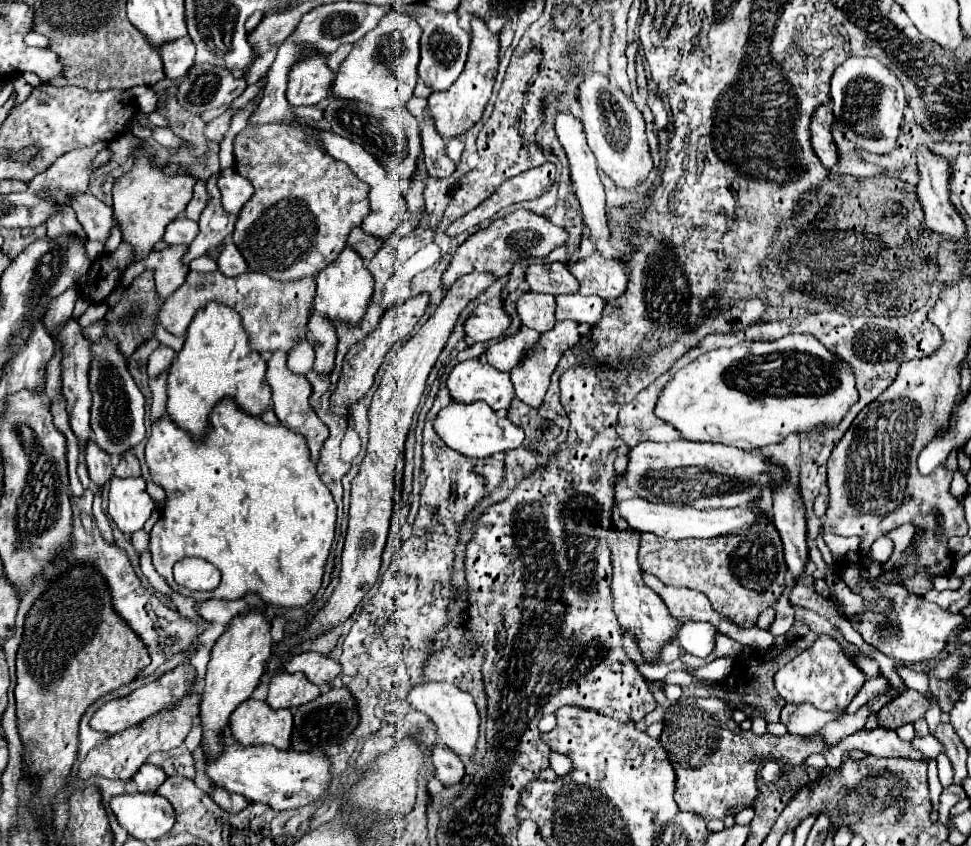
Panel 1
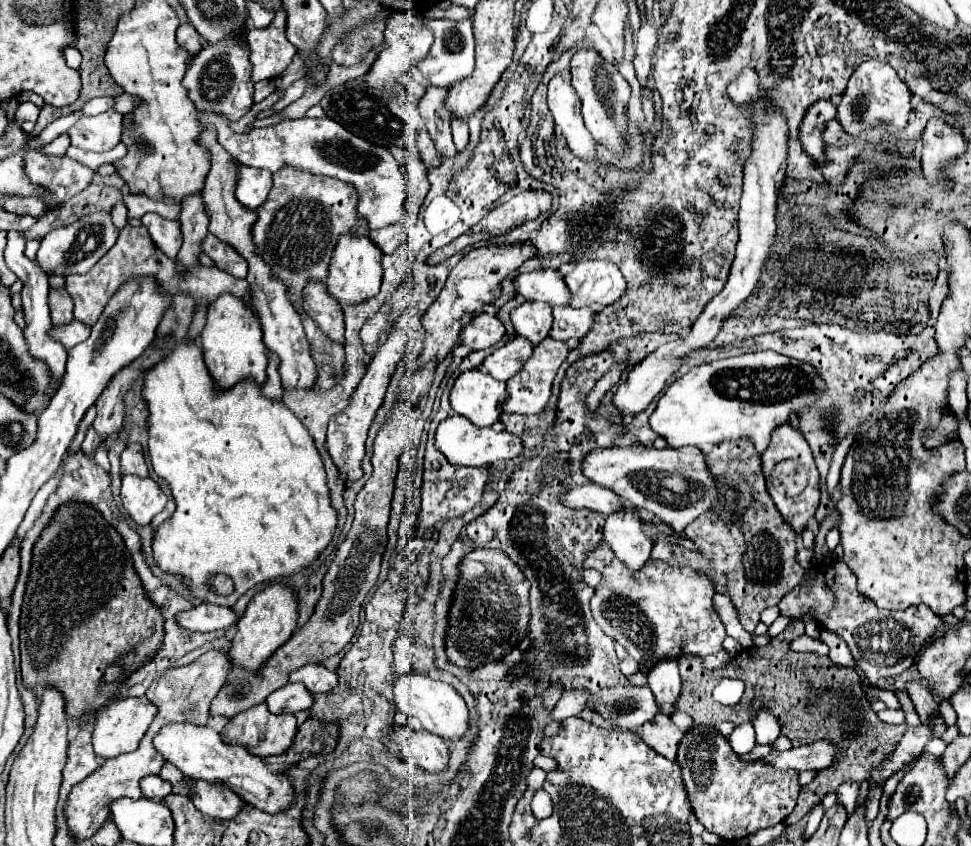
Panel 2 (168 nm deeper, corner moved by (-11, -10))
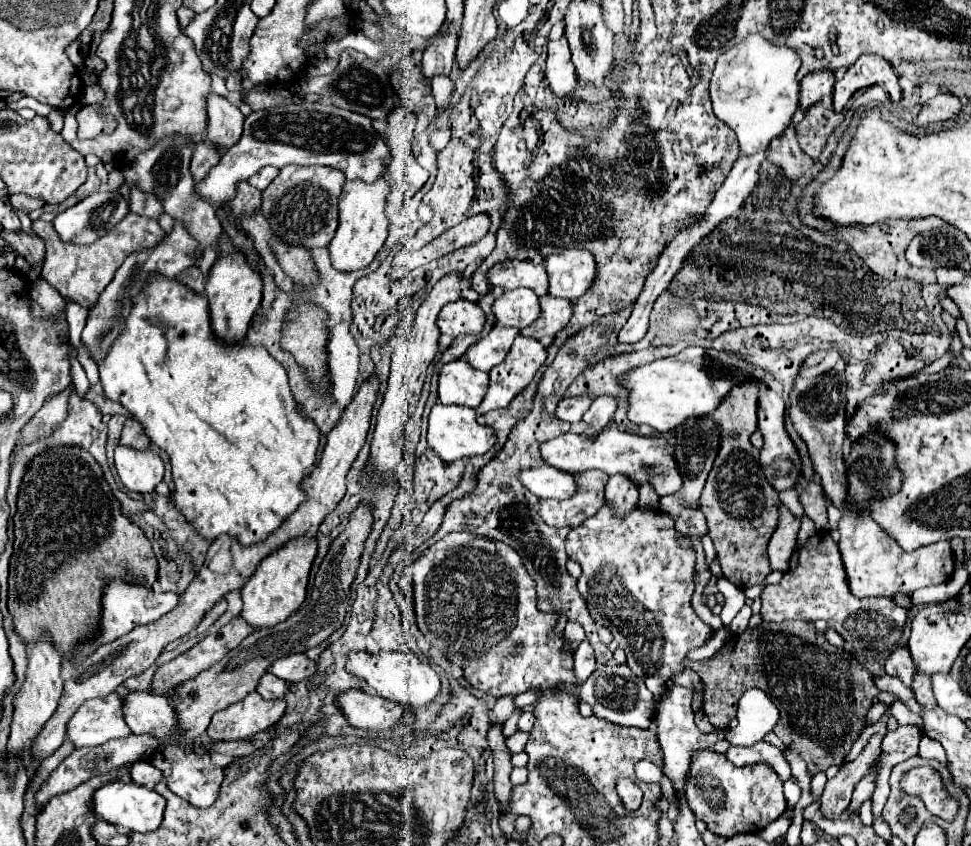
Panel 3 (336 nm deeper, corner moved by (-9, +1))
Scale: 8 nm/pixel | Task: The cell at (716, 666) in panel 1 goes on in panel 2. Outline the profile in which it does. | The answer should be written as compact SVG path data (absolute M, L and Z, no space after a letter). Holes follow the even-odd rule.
M615 686L611 690L601 690L597 698L599 704L595 710L623 730L635 730L659 712L655 696L647 686Z

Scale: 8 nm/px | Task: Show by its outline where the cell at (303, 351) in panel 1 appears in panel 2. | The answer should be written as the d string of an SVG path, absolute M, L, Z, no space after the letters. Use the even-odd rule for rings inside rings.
M283 166L283 170L277 170L273 174L273 188L267 200L257 208L257 220L251 228L251 236L253 236L255 252L271 266L271 276L279 278L285 284L287 296L299 314L303 312L303 300L301 300L303 286L307 286L309 280L315 282L327 280L331 254L339 238L343 234L367 236L369 226L367 220L357 212L357 204L359 204L359 194L355 186L347 182L339 182L331 176L315 176L315 174L307 174L305 170L295 170L291 166Z

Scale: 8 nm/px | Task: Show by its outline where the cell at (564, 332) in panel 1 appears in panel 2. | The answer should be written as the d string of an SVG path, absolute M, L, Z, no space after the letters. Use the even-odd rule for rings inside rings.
M545 338L545 342L537 344L533 350L533 356L525 362L523 370L507 382L509 402L503 404L503 410L505 412L517 412L517 414L541 414L545 410L549 398L551 398L553 378L555 378L559 366L565 362L569 352L571 352L571 348L567 346L567 342L559 342L553 338Z

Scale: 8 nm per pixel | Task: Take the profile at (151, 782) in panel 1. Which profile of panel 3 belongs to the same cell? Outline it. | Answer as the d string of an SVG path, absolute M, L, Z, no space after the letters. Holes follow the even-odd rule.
M137 761L129 767L131 771L131 779L137 783L137 785L143 785L143 787L155 787L159 781L161 781L161 771L157 767L153 767L149 761Z

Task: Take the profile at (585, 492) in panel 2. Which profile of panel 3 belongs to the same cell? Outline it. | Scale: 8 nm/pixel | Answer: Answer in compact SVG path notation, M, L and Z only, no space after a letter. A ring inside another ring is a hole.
M535 467L519 471L519 481L537 497L553 497L553 499L567 499L575 493L577 485L573 475L565 471L557 471L553 467Z

